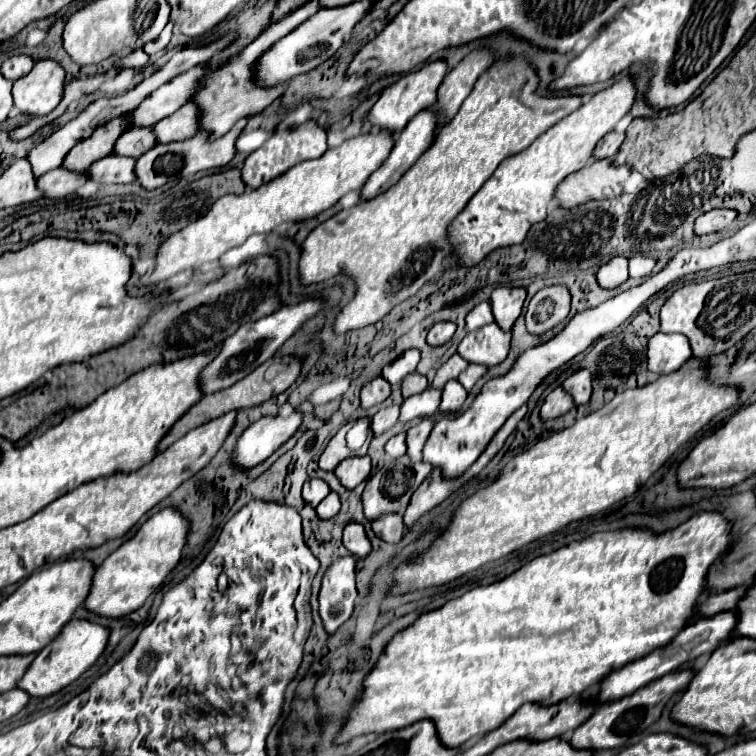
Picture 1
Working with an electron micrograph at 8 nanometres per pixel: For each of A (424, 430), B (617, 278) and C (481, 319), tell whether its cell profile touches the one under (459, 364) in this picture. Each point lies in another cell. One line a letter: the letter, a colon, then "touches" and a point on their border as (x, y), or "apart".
A: apart
B: apart
C: apart

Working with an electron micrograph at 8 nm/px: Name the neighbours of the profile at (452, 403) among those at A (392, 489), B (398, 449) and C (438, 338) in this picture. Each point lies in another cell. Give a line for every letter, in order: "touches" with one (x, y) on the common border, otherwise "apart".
A: apart
B: apart
C: apart

